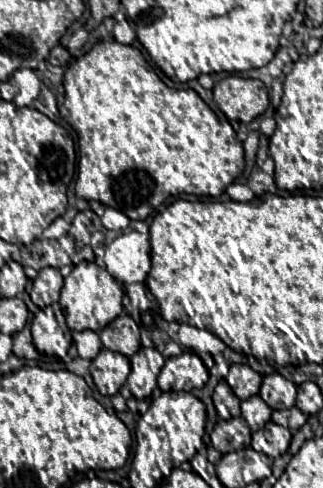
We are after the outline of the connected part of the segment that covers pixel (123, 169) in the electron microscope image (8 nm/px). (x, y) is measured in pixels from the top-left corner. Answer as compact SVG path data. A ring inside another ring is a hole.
M113 39L97 43L67 67L63 85L65 101L59 105L59 113L79 135L79 177L75 193L85 201L99 201L133 221L145 221L169 197L183 193L219 197L243 173L243 143L229 122L219 120L193 89L169 89L141 51L131 45L121 45Z

